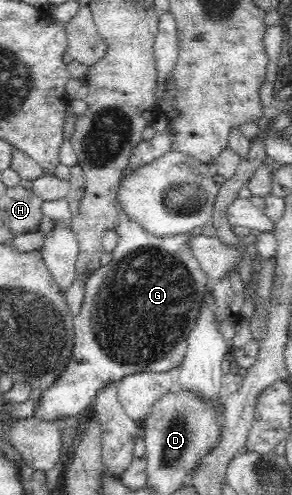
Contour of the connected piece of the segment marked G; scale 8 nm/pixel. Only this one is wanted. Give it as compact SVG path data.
M171 130L165 133L155 134L152 139L140 141L128 157L128 163L122 169L122 175L118 184L114 187L117 199L115 209L118 217L116 233L118 245L111 251L111 260L106 265L98 267L94 273L88 275L85 281L85 291L82 304L78 313L74 315L75 336L72 357L68 360L60 377L41 395L38 405L35 407L35 415L48 421L56 422L62 417L76 417L85 414L89 410L96 393L108 385L118 382L122 377L130 373L142 373L142 371L164 371L175 373L172 367L172 351L178 347L178 365L182 363L187 351L187 335L197 322L203 299L212 285L208 274L201 268L199 261L194 257L190 246L186 241L190 235L200 234L196 229L185 234L175 236L156 237L146 231L141 225L132 221L124 212L120 204L119 189L121 183L128 174L134 173L140 166L152 163L160 156L171 151Z

